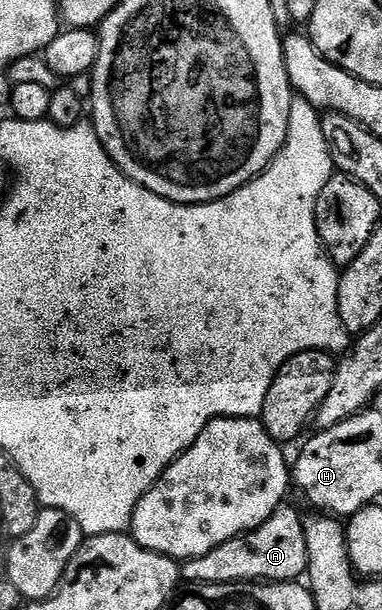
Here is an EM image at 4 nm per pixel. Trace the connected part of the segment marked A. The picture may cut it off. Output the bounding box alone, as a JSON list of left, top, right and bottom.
[180,504,308,586]

